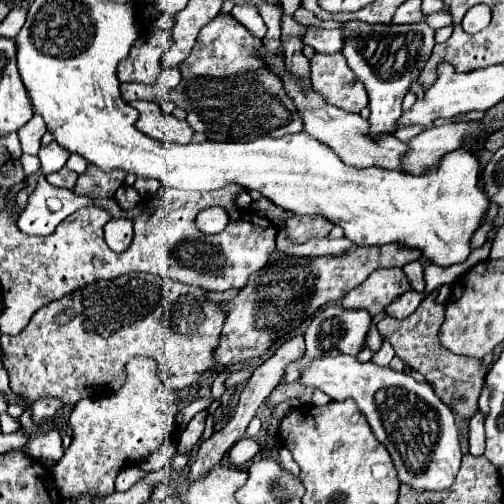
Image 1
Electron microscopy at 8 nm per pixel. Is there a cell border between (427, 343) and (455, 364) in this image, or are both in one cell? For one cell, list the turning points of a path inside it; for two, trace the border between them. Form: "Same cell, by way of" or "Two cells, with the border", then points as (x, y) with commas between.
Same cell, by way of (440, 358)

